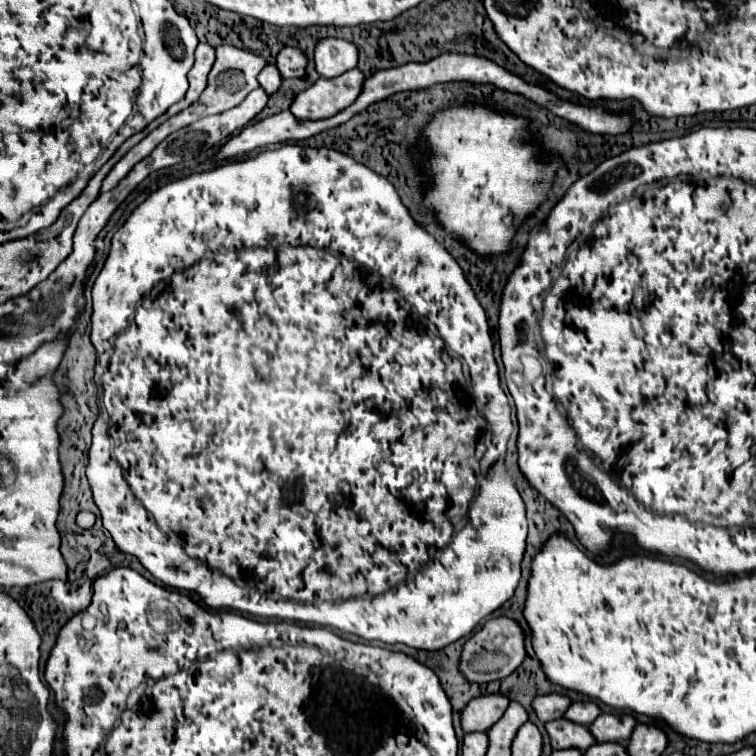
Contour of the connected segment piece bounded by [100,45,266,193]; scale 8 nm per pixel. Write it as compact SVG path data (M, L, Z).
M232 45L216 47L216 61L214 61L214 65L212 65L212 71L208 73L208 85L206 85L206 89L202 91L200 99L198 99L192 107L188 107L188 109L180 111L178 115L170 117L168 121L164 121L156 131L152 131L152 133L150 133L148 137L144 137L138 145L134 145L134 147L112 167L112 171L104 177L102 187L100 187L100 193L110 191L138 161L142 161L144 157L148 157L148 155L152 153L152 149L154 149L160 141L164 141L170 133L174 133L174 131L178 131L178 129L182 129L182 127L186 127L186 125L198 121L200 115L214 115L214 113L222 113L222 111L226 111L226 109L232 109L232 107L240 105L240 103L244 101L244 97L246 97L252 89L258 87L256 77L258 77L258 73L260 73L260 69L264 69L264 67L266 67L266 61L264 61L260 55L254 55L254 53L250 53L250 51L236 49L236 47L232 47Z

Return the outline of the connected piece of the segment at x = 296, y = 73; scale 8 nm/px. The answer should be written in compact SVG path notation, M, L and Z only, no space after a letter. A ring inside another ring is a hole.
M284 47L278 55L276 55L276 67L280 71L280 75L286 77L304 77L306 71L306 57L300 49L294 47Z

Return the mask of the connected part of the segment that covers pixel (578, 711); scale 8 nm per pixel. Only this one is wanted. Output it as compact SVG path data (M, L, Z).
M576 701L566 709L564 719L578 725L590 725L598 715L600 715L600 709L592 701Z

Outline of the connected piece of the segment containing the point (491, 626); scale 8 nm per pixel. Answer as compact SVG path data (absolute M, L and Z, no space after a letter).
M494 617L484 623L484 627L474 633L462 649L458 669L464 675L466 681L470 683L490 683L490 681L500 681L514 673L518 665L524 661L526 651L524 651L524 633L518 627L516 621L508 617Z

